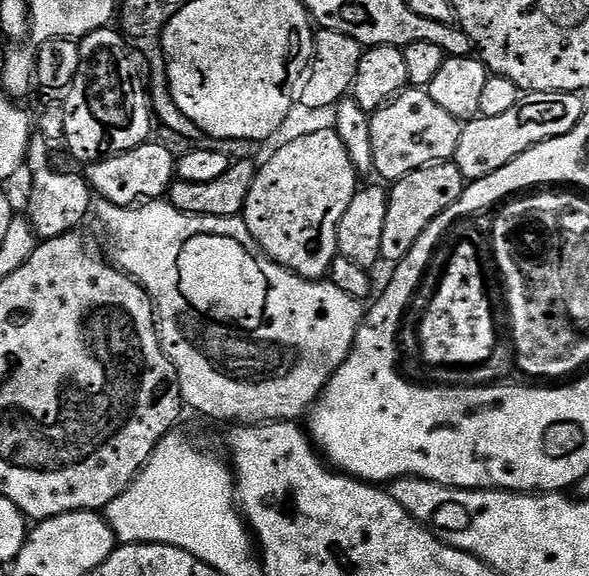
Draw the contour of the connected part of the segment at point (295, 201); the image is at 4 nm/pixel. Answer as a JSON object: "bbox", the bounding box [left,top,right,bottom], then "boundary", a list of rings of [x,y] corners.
{"bbox":[244,129,360,281],"boundary":[[[334,129],[294,137],[287,145],[280,146],[263,165],[257,166],[244,210],[248,231],[252,231],[258,246],[276,263],[291,269],[305,281],[321,281],[329,274],[334,258],[339,256],[338,224],[340,219],[344,219],[348,203],[352,203],[354,194],[360,188],[358,180],[360,174],[348,155],[348,147],[344,147],[340,135]]]}

